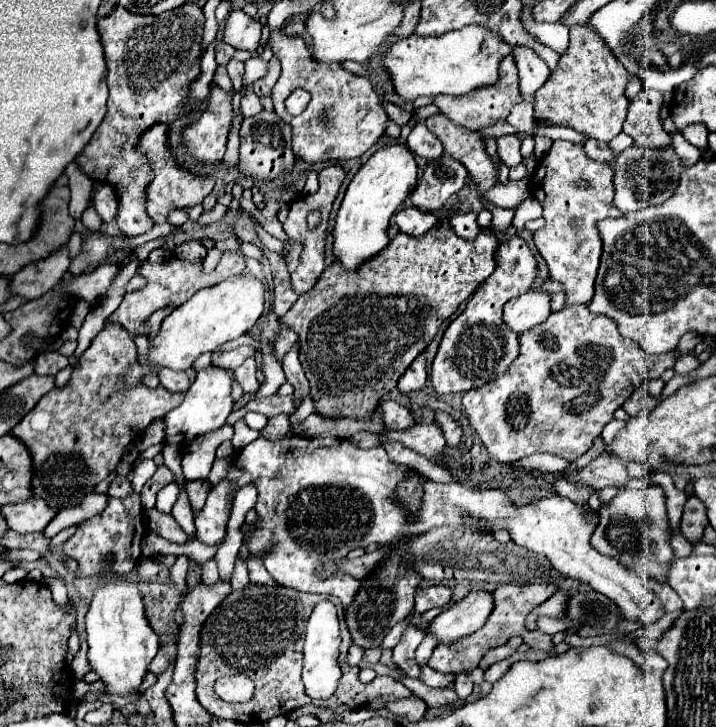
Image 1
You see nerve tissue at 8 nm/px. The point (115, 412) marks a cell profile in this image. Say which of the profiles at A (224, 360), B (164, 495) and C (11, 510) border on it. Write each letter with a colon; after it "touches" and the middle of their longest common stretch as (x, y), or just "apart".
A: apart
B: apart
C: touches (45, 503)

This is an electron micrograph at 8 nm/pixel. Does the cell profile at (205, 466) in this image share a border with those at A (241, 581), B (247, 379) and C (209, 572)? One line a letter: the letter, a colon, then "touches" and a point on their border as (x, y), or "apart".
A: apart
B: apart
C: apart

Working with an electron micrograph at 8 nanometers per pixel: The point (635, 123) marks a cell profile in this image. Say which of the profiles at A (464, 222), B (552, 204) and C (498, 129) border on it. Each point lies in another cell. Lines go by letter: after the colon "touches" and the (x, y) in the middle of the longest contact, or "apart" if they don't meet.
A: apart
B: apart
C: apart

